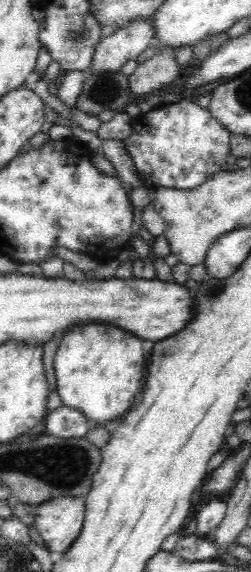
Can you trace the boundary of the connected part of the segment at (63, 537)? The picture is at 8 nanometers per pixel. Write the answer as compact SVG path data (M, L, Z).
M57 497L35 507L34 524L51 553L65 553L77 539L85 517L85 497Z

